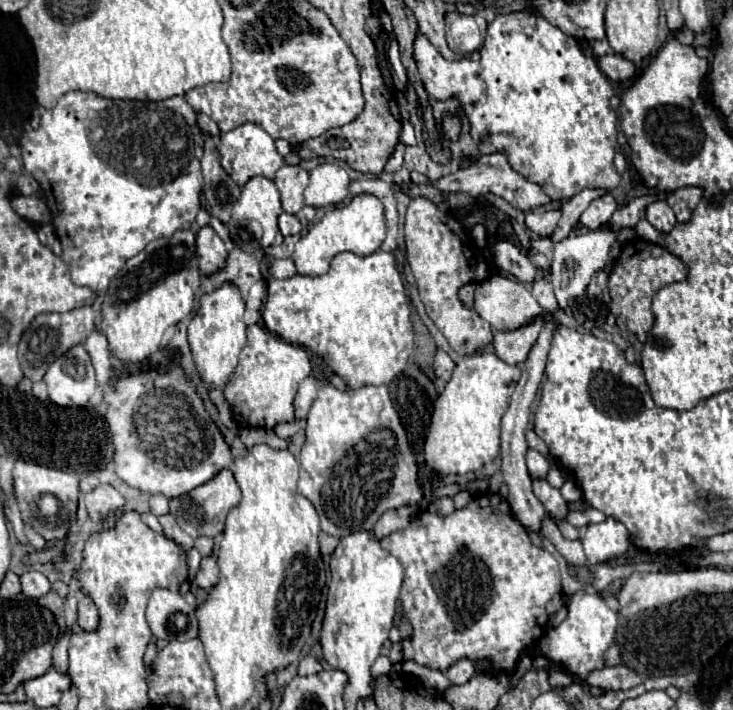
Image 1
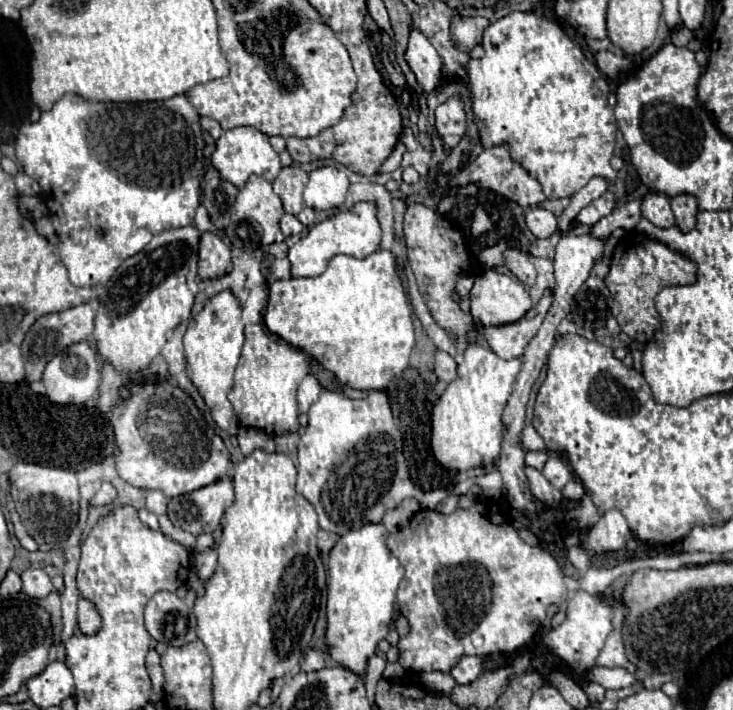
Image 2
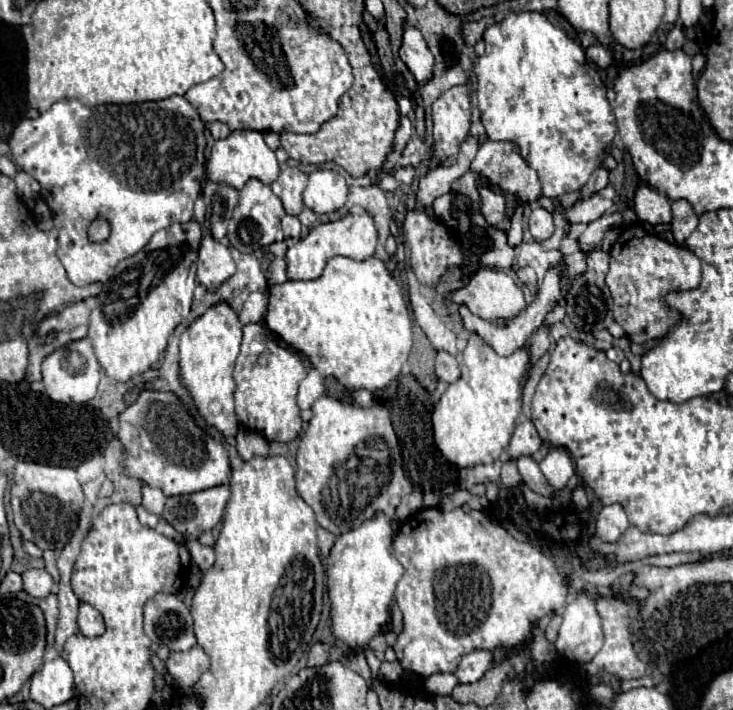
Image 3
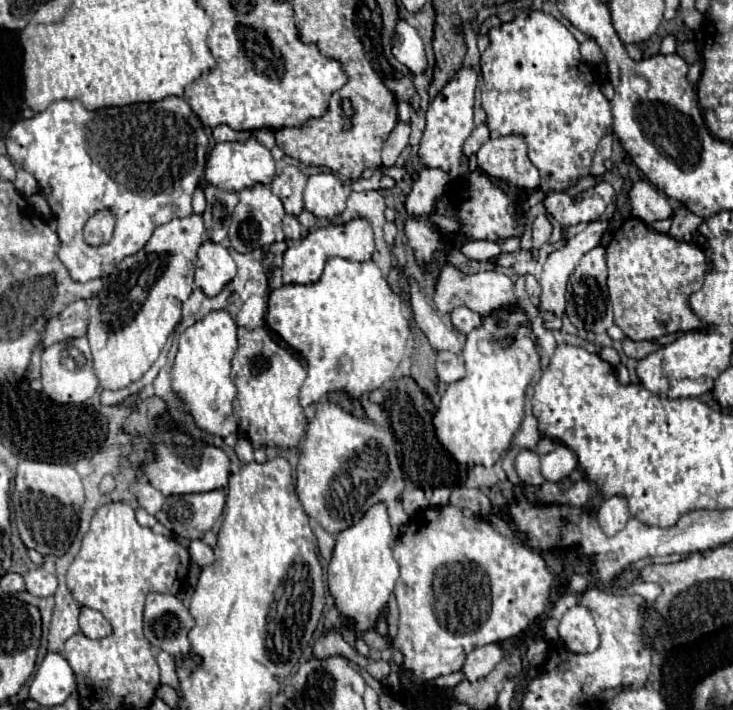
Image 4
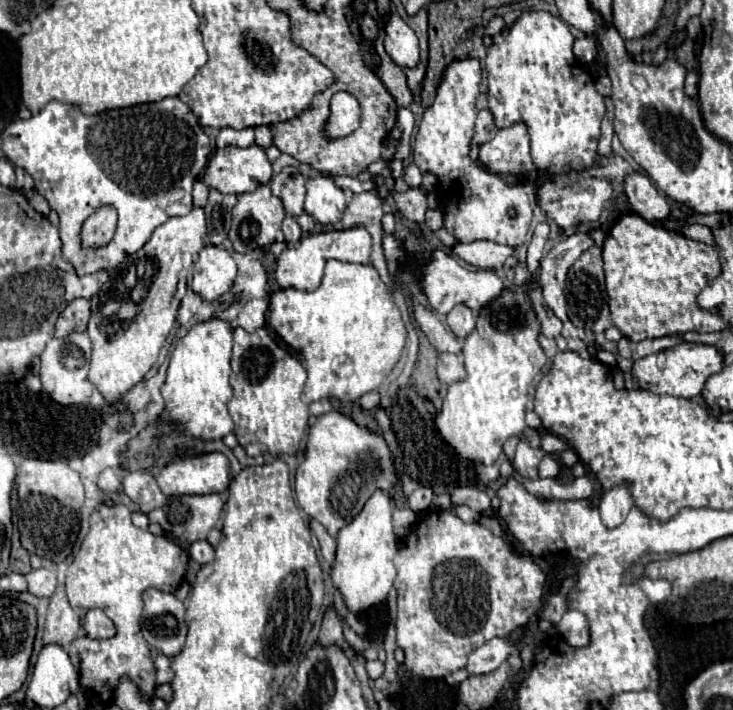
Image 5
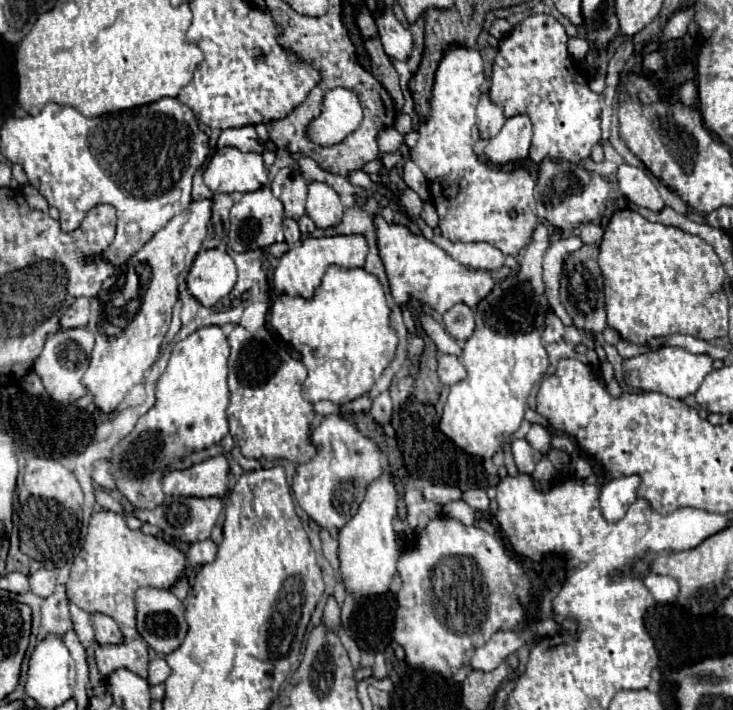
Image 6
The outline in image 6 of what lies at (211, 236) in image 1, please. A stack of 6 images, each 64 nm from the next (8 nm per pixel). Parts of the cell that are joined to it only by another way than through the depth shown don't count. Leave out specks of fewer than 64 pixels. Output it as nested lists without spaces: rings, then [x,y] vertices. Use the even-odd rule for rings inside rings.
[[[202,250],[186,278],[190,294],[204,306],[214,306],[236,284],[236,264],[226,250]]]

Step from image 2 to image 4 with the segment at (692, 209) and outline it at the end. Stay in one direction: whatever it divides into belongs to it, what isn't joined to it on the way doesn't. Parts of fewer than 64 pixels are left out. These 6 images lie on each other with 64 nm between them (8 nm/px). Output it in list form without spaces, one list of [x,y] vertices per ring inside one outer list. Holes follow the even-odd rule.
[[[678,206],[674,210],[672,216],[672,228],[670,228],[670,236],[680,240],[680,242],[690,242],[692,234],[698,230],[698,226],[702,224],[702,218],[692,214],[686,206]]]

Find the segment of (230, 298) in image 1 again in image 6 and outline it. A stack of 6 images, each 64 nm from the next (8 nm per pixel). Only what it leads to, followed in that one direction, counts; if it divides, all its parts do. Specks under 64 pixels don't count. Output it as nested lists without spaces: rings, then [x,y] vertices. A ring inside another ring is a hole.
[[[204,326],[186,340],[172,346],[166,372],[158,380],[156,406],[144,414],[136,428],[114,446],[112,474],[118,490],[134,504],[134,508],[156,508],[164,502],[160,486],[162,472],[174,458],[182,458],[192,450],[218,444],[228,432],[228,356],[230,346],[220,326]]]

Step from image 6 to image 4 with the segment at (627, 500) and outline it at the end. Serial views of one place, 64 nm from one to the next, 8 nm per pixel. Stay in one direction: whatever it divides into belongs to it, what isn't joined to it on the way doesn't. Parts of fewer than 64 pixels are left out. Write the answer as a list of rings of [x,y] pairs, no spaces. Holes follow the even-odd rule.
[[[612,496],[612,498],[604,500],[600,510],[598,510],[600,528],[608,536],[618,534],[626,526],[628,518],[630,518],[630,514],[628,514],[628,508],[626,508],[626,500],[618,498],[618,496]]]

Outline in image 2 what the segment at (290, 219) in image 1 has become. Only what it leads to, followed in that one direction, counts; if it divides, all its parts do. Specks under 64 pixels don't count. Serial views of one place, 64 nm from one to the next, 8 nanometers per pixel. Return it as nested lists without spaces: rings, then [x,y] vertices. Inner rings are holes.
[[[284,214],[282,220],[280,220],[280,228],[282,228],[282,234],[284,234],[284,236],[292,236],[292,234],[300,234],[304,226],[298,222],[296,216]]]

